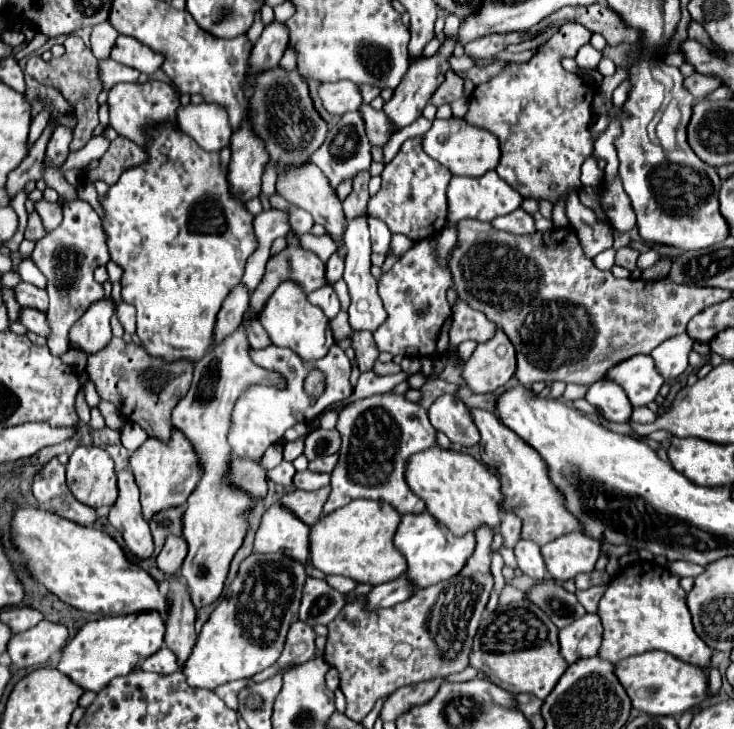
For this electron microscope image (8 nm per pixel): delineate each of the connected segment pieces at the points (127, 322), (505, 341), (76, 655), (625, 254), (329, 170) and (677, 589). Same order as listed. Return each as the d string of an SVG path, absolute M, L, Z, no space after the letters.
M120 303L118 307L116 307L116 315L118 315L118 319L120 319L120 323L124 325L124 331L128 333L128 335L132 335L132 333L136 333L136 319L134 319L134 307L130 305L130 303Z
M496 329L496 335L478 345L470 359L464 363L462 377L470 391L490 393L506 385L516 371L516 355L510 339L502 329Z
M144 611L122 617L100 617L96 621L86 623L72 641L62 649L58 671L68 675L74 683L84 687L86 691L102 691L114 677L128 675L138 667L142 659L154 655L164 641L164 621L160 611Z
M622 247L616 251L616 265L628 269L628 271L634 271L636 267L636 259L638 259L638 251L632 249L632 247Z
M352 111L352 113L342 115L342 119L328 131L326 141L322 143L322 147L318 147L318 151L314 151L314 155L310 155L310 161L322 169L322 173L328 177L330 185L338 187L342 181L354 179L356 173L366 171L370 167L370 163L372 163L370 147L372 145L366 137L362 117L358 111Z
M634 561L622 569L608 583L598 605L598 615L604 625L604 641L598 655L614 665L624 657L654 649L662 649L688 663L696 663L702 669L708 669L710 665L712 649L706 647L706 643L694 633L686 605L686 591L680 587L680 577L670 573L666 567Z

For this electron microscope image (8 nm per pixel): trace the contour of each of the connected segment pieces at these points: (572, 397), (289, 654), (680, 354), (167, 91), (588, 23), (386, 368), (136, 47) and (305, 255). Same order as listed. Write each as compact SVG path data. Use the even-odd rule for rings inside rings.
M566 385L566 391L564 391L564 401L576 401L576 399L582 399L584 397L584 393L586 393L586 387L582 387L582 385Z
M302 621L292 623L280 659L268 669L254 675L252 680L262 682L274 676L280 670L286 669L286 667L300 665L300 663L310 661L310 659L314 657L314 653L316 653L314 639L316 639L316 633L314 633L314 629L312 629L310 625L306 625L306 623L302 623Z
M678 335L674 339L664 341L660 347L656 347L650 353L658 373L666 381L674 381L686 371L686 367L688 367L688 353L692 351L692 343L694 341L688 335Z
M148 81L148 83L118 83L108 93L108 107L112 115L112 129L118 131L118 135L128 137L130 141L138 143L140 147L146 145L146 125L158 125L164 121L176 121L176 109L180 107L178 93L162 81Z
M604 1L590 7L564 7L554 15L546 17L544 25L562 25L566 21L576 21L592 33L604 35L608 45L634 45L640 35L640 31L626 27L626 23L622 23L622 17L616 11L610 11Z
M376 360L373 371L378 375L388 375L399 373L402 371L402 368L399 364L395 364L394 362L382 363Z
M120 35L116 39L116 45L112 47L110 57L122 65L136 67L140 73L146 73L146 75L152 75L164 63L162 53L154 53L144 43L138 43L138 39L126 37L126 35Z
M288 233L288 247L268 261L266 275L250 297L252 311L258 313L272 295L272 291L278 287L278 283L286 279L302 283L306 293L328 285L326 265L312 251L300 249L294 233Z

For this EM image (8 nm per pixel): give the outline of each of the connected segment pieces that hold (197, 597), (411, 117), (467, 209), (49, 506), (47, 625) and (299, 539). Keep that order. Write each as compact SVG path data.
M240 325L234 335L224 339L196 363L190 391L172 409L172 425L182 431L192 443L194 453L198 455L198 463L202 467L202 479L192 491L186 511L182 515L182 535L190 551L180 569L190 587L192 603L198 609L214 603L222 595L230 561L240 549L250 527L248 515L252 511L252 497L246 495L246 491L226 483L232 459L232 447L228 443L228 433L232 427L232 407L238 397L246 393L246 387L254 383L266 383L279 389L286 385L279 373L264 371L254 365L248 349L250 345L244 335L244 327Z
M446 39L446 43L442 45L440 53L436 53L436 55L432 55L432 57L428 57L428 59L422 59L422 61L410 65L410 69L408 69L408 73L404 75L402 83L394 89L392 99L384 103L384 113L386 113L386 117L390 117L392 131L400 131L402 127L414 123L414 121L422 115L422 109L426 107L426 103L430 101L430 97L432 97L432 93L438 89L438 85L444 81L444 73L450 69L446 57L448 57L452 51L454 51L454 43Z
M490 171L482 177L452 177L448 185L448 221L456 223L462 219L478 219L478 221L492 221L500 215L512 213L522 205L522 195L514 191L504 179L498 177L496 171Z
M50 459L36 475L32 483L32 493L38 499L38 505L46 511L52 511L64 519L70 519L80 525L92 525L96 521L96 511L82 505L68 489L64 477L64 465L58 459Z
M40 621L30 631L12 635L8 643L8 655L18 669L38 667L58 653L68 639L68 629L50 621Z
M274 503L262 517L254 541L254 551L256 553L286 551L286 555L306 563L310 553L308 535L310 527L306 527L296 515L290 515L290 511Z

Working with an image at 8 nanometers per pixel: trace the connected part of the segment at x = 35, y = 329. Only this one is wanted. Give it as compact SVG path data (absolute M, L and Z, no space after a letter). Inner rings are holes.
M22 307L22 319L18 323L24 325L28 331L32 331L36 335L42 335L42 337L46 337L50 333L50 327L44 319L44 313L34 311L32 307Z

